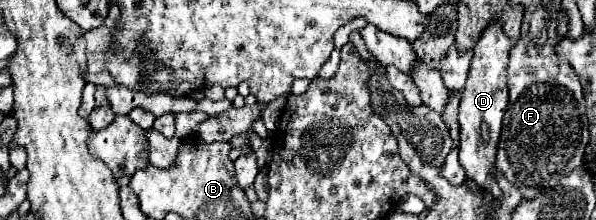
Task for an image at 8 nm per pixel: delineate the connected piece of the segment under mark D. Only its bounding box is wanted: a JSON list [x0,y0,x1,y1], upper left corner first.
[459,23,513,197]

